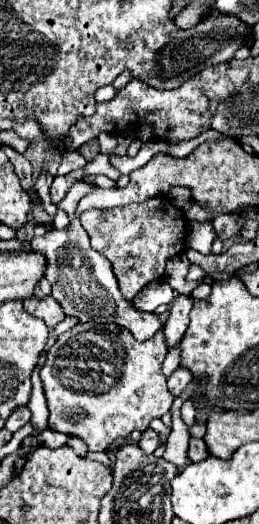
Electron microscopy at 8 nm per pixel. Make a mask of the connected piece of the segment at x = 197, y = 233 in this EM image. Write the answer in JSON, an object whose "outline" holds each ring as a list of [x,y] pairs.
{"outline":[[[188,220],[188,246],[202,252],[202,254],[210,254],[212,242],[214,242],[214,228],[212,228],[212,220]]]}

